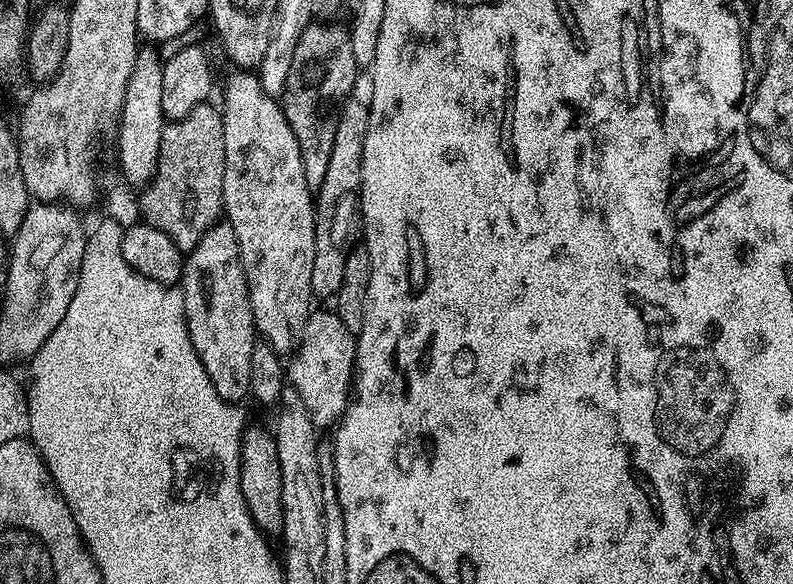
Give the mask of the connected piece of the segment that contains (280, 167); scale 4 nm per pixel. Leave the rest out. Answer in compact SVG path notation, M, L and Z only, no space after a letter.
M236 70L233 73L224 84L222 103L226 134L226 174L222 178L223 215L234 230L234 238L238 238L240 261L246 274L257 333L263 343L271 346L276 353L292 354L299 345L308 314L314 308L310 286L316 249L314 189L306 186L302 150L298 150L298 138L294 138L290 122L286 122L281 101L266 92L259 75L248 70Z

